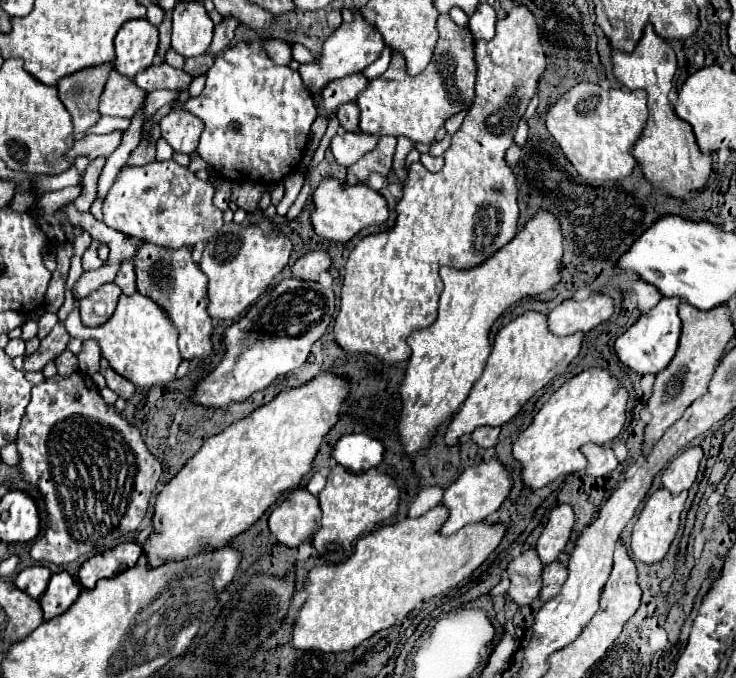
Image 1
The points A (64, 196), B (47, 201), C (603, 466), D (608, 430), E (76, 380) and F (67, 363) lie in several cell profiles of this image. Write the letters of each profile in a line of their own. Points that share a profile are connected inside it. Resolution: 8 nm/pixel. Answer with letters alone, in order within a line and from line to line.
A B
C
D
E
F

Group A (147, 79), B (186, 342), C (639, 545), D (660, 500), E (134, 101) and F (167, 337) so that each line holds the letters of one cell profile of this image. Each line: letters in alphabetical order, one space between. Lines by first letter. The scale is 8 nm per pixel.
A
B
C D
E
F

